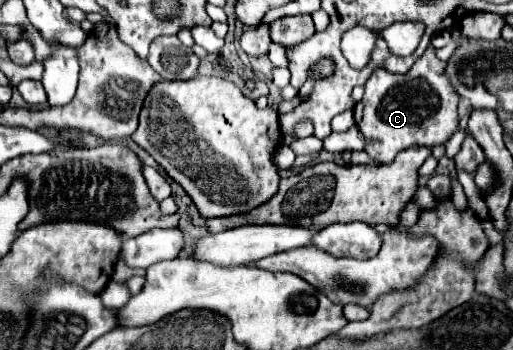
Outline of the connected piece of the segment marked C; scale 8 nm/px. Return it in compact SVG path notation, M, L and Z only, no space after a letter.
M429 46L425 54L413 64L407 74L391 74L387 70L375 70L365 84L365 96L355 104L355 122L365 136L365 152L379 164L389 164L397 152L409 146L439 146L445 144L457 130L457 102L459 96L445 74L447 62L435 56L435 48Z

